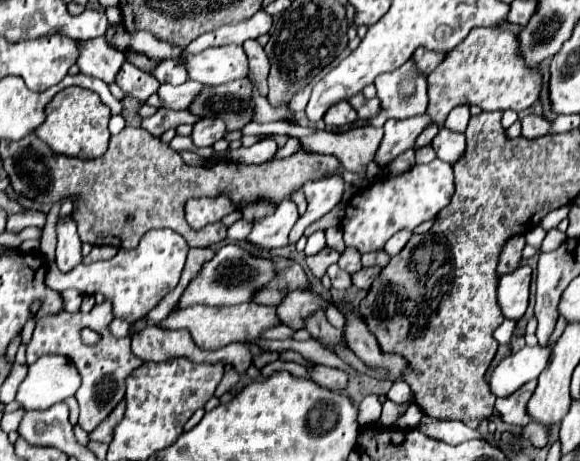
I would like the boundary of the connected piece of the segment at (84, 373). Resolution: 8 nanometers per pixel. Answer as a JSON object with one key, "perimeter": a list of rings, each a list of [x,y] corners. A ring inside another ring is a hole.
{"perimeter":[[[105,299],[103,303],[95,305],[89,313],[55,313],[45,315],[35,325],[33,337],[27,345],[27,365],[35,363],[45,353],[59,353],[69,355],[69,359],[75,363],[75,367],[81,371],[81,387],[75,393],[75,399],[79,401],[81,415],[79,415],[79,427],[87,433],[91,433],[97,425],[101,425],[109,413],[117,407],[119,401],[125,397],[125,379],[143,365],[139,357],[131,351],[131,341],[127,339],[115,339],[109,331],[109,323],[113,321],[113,307],[111,301]],[[81,329],[93,329],[101,335],[101,339],[95,345],[87,345],[81,339]]]}

